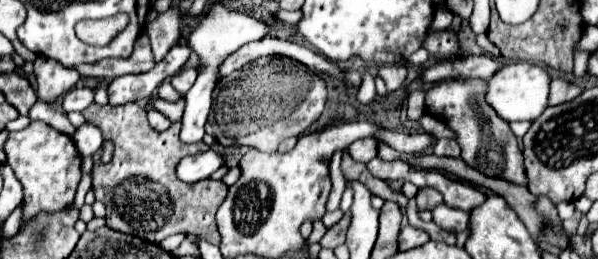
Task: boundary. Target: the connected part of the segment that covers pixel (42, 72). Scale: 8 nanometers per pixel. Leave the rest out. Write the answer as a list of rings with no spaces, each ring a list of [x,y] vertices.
[[[39,56],[33,66],[37,78],[37,96],[45,104],[53,104],[59,96],[69,92],[81,80],[75,70],[65,68],[61,62],[51,58]]]

